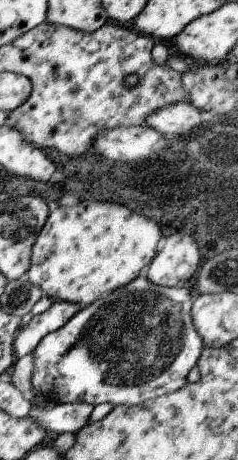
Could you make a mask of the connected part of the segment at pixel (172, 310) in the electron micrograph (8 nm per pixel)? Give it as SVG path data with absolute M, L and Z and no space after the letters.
M136 278L130 284L118 288L114 292L110 292L110 294L100 296L98 300L88 304L86 308L80 308L80 312L76 312L60 330L50 332L40 340L40 344L32 352L32 356L34 356L34 368L32 368L32 380L30 380L32 382L32 392L34 394L50 394L52 396L50 402L56 402L56 404L86 402L86 404L96 406L96 404L108 402L108 404L112 404L116 408L116 406L140 406L140 404L144 404L148 400L154 400L154 398L160 398L160 396L166 396L166 394L172 394L172 392L184 388L188 384L186 374L190 372L192 366L198 364L200 354L204 350L204 342L202 342L202 338L198 336L198 332L196 332L196 328L192 324L190 310L192 310L192 298L188 294L188 286L184 286L184 288L162 288L162 286L152 284L146 278Z

